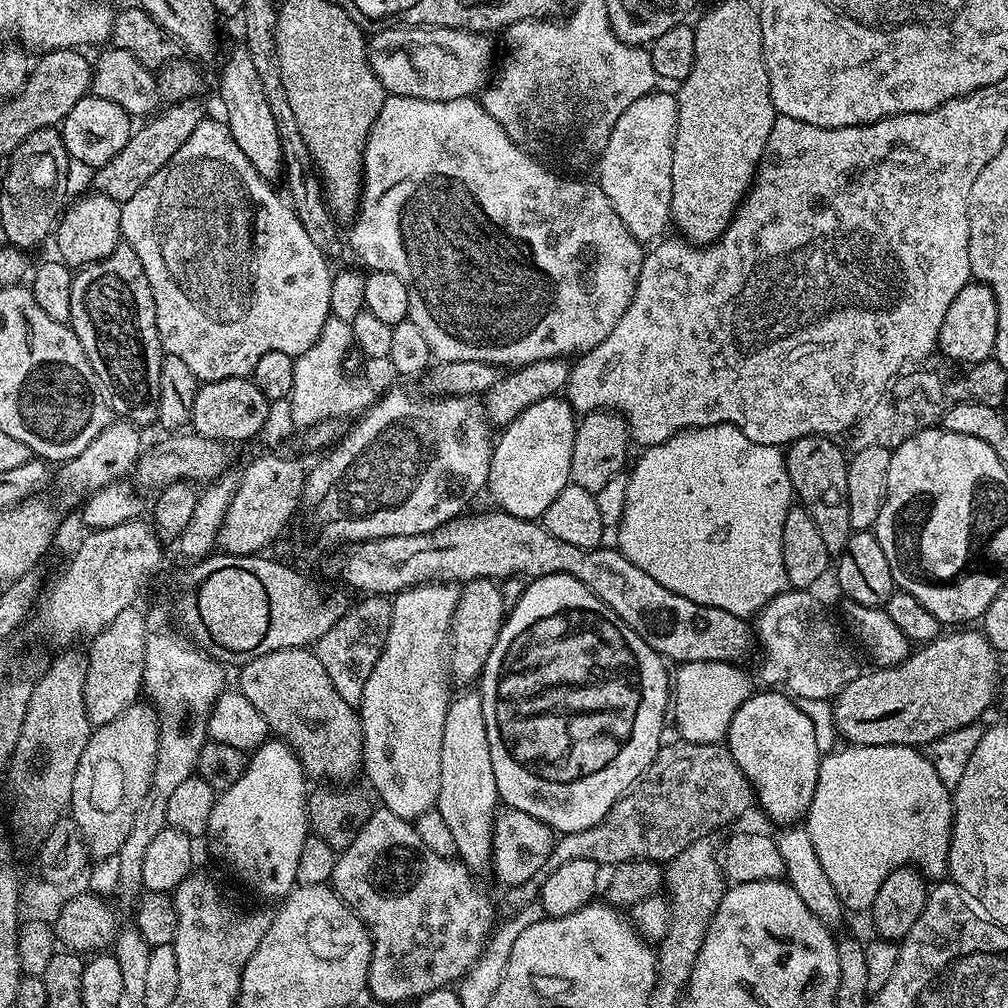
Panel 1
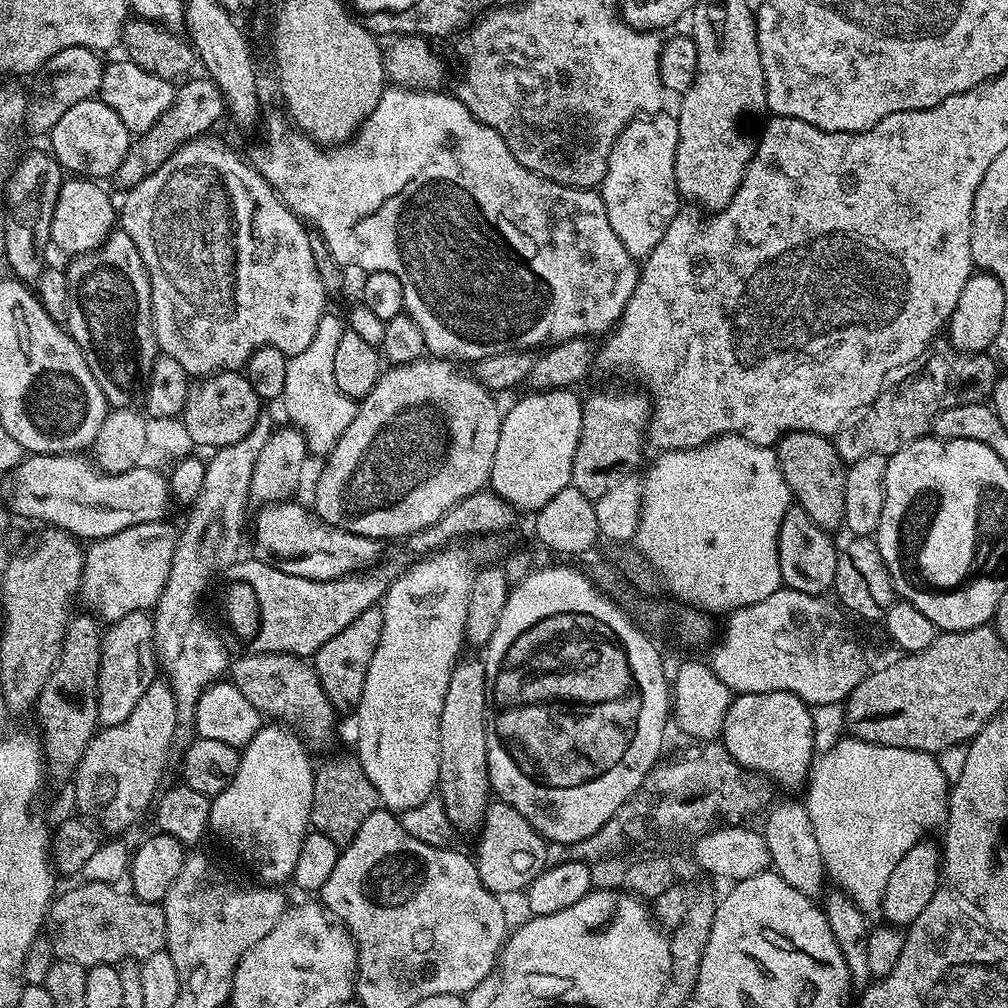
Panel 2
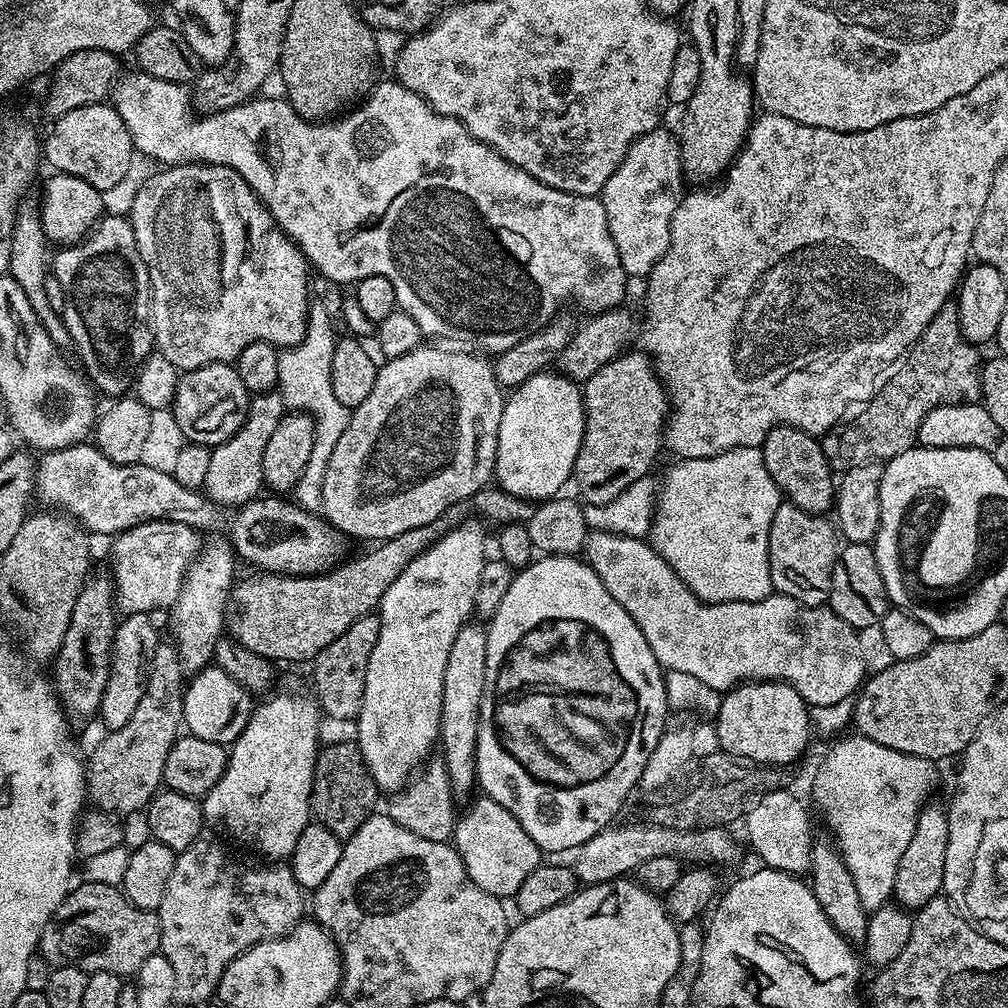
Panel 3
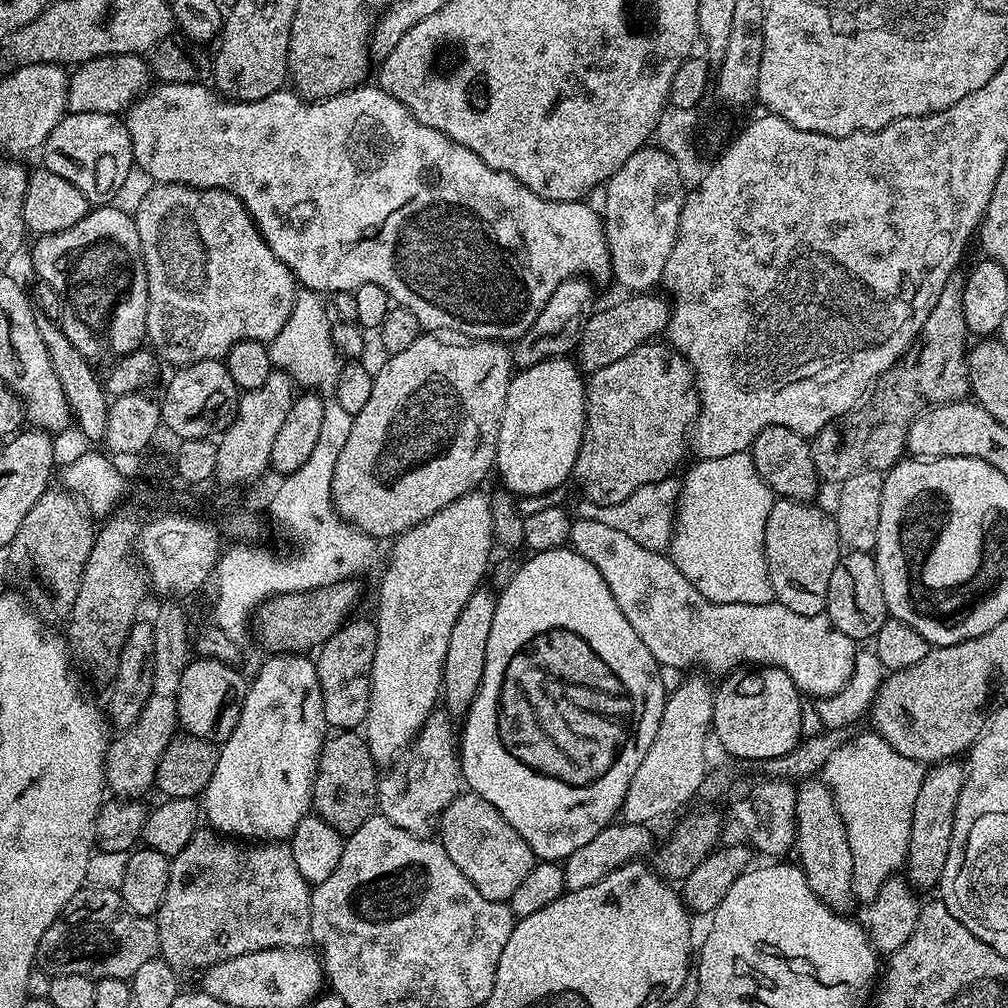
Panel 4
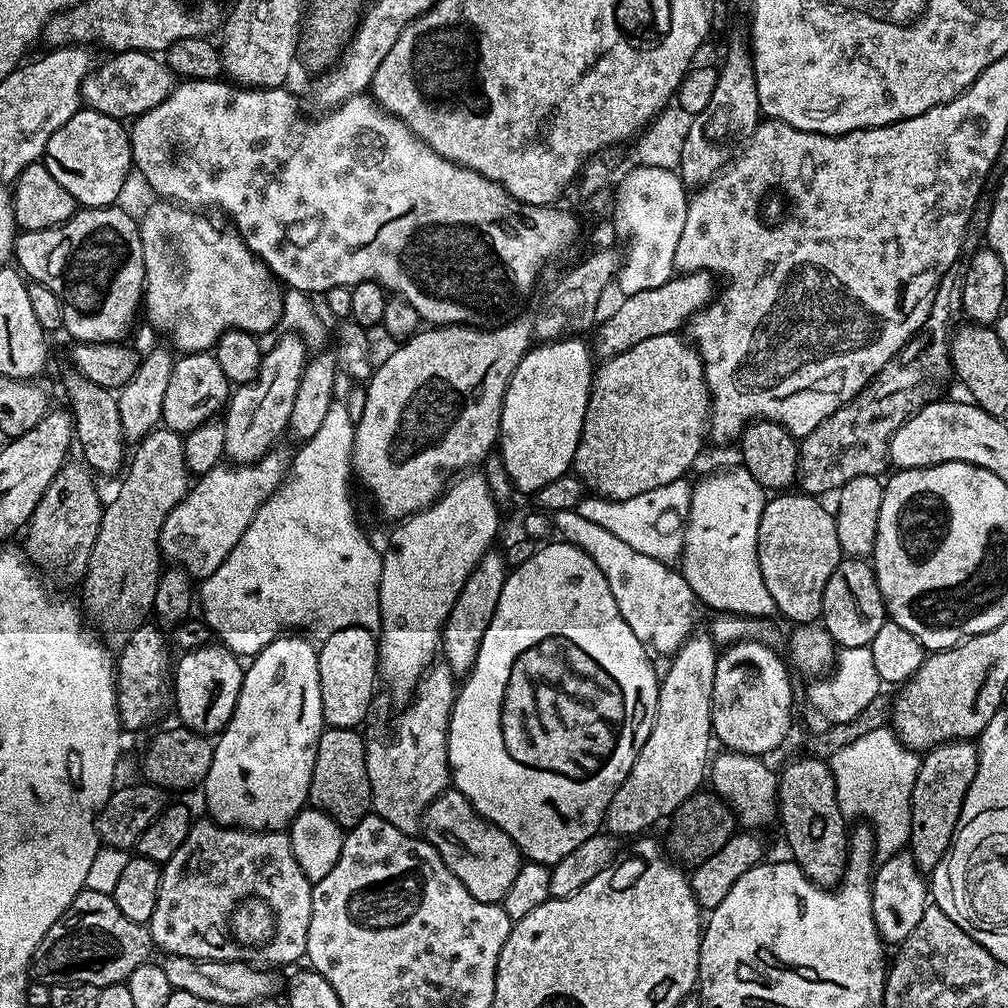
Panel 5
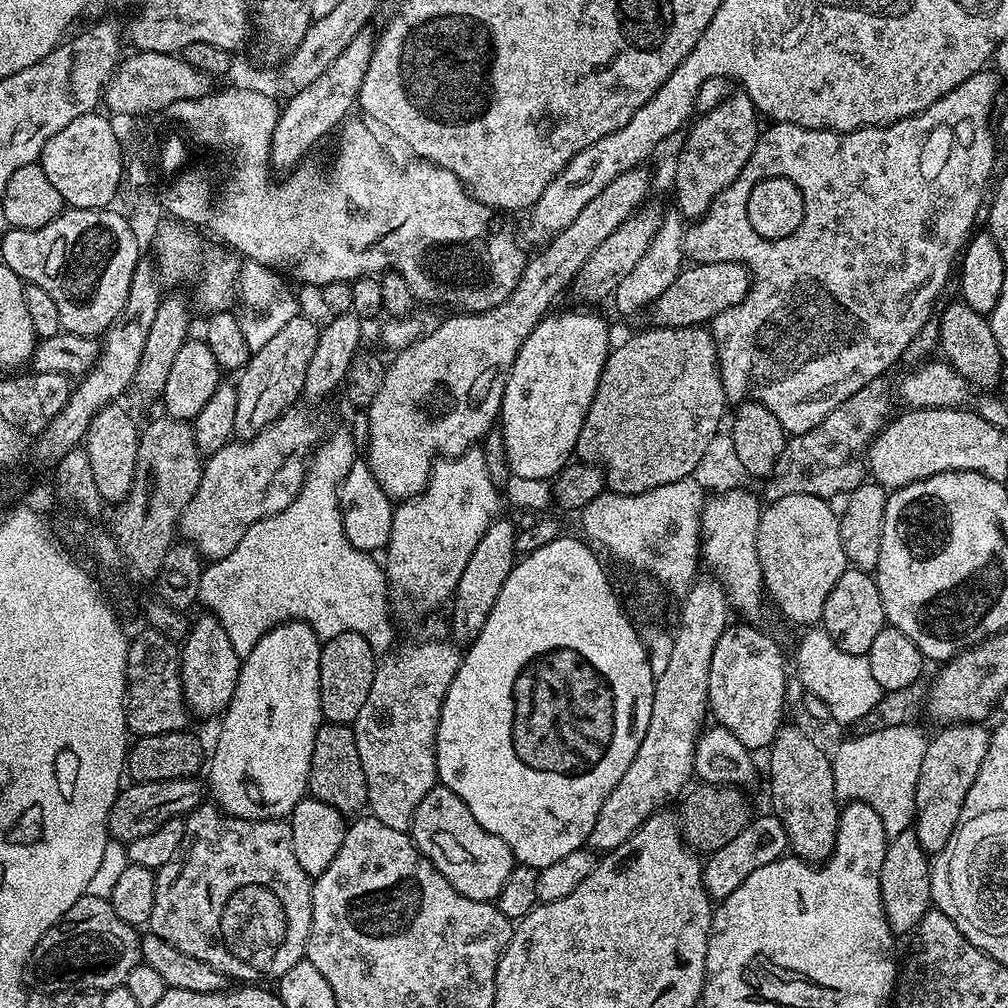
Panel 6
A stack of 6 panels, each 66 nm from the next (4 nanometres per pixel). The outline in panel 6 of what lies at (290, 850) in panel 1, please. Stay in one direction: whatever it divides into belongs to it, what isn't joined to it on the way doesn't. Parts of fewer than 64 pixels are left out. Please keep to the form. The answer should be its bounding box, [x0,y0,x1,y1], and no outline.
[206,620,322,820]

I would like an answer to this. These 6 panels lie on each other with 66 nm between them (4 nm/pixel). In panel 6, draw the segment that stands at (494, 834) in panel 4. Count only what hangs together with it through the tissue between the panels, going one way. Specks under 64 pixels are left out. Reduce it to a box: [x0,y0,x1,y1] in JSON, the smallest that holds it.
[410,786,514,901]

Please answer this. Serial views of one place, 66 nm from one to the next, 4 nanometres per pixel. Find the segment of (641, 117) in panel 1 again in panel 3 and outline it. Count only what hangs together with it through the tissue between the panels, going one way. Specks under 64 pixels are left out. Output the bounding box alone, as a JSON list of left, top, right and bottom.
[602,130,686,278]

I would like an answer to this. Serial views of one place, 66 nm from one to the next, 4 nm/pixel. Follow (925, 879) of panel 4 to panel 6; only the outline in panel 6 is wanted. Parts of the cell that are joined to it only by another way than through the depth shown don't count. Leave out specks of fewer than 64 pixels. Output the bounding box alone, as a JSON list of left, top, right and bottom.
[914,723,990,854]

